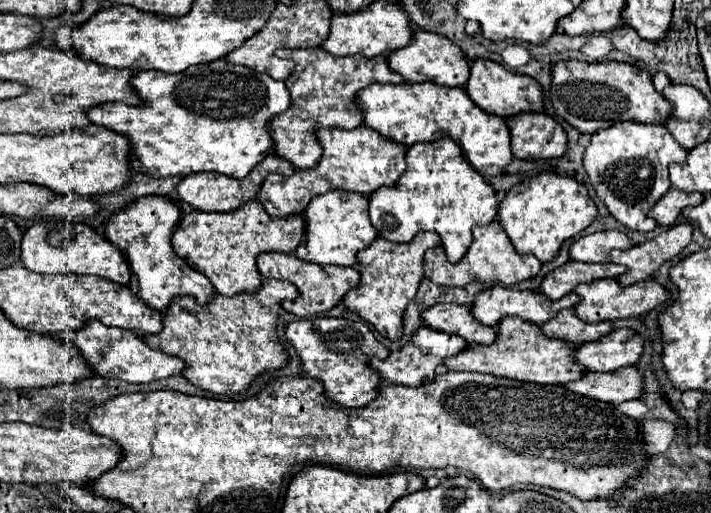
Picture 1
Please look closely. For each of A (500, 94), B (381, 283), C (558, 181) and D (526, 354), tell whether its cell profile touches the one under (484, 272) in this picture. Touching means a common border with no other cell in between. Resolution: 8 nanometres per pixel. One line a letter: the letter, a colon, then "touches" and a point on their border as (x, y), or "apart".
A: apart
B: touches (423, 257)
C: touches (514, 246)
D: apart

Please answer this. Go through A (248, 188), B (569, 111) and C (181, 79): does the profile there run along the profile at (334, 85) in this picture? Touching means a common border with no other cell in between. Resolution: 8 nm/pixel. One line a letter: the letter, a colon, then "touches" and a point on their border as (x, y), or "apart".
A: touches (285, 159)
B: apart
C: touches (279, 115)

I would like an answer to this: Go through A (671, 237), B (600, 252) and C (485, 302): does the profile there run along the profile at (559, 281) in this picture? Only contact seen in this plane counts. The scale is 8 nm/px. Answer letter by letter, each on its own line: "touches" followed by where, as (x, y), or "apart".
A: touches (622, 265)
B: touches (589, 262)
C: touches (548, 296)

